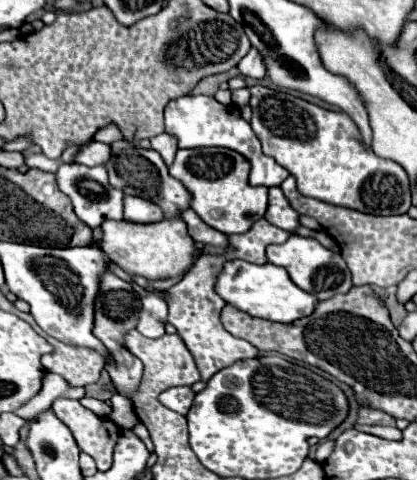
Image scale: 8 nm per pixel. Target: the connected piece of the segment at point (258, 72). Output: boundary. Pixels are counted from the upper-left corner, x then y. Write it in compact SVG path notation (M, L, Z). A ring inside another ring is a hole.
M251 47L251 51L239 61L237 67L247 77L253 77L253 79L265 79L267 77L267 67L263 63L263 57L255 47Z

